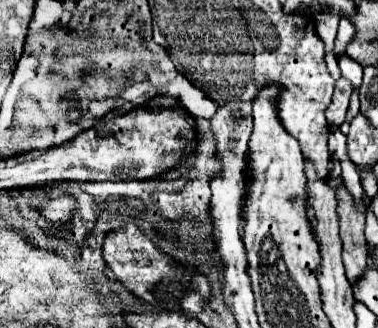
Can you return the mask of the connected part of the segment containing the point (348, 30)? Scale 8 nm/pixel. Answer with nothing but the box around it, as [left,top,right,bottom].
[334,18,354,58]

